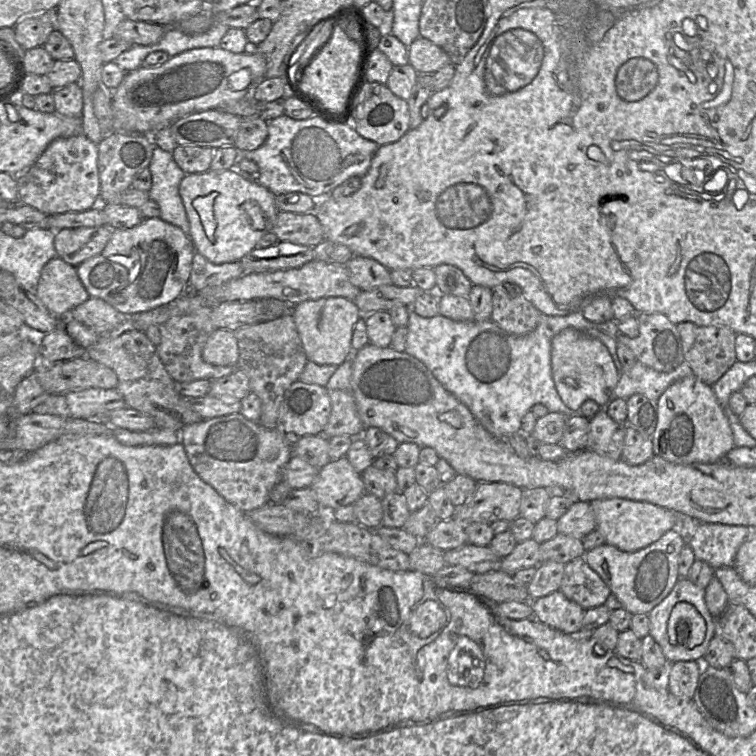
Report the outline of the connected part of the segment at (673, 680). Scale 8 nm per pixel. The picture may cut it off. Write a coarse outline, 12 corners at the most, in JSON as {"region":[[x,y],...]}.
{"region":[[703,663],[671,664],[668,691],[692,699]]}

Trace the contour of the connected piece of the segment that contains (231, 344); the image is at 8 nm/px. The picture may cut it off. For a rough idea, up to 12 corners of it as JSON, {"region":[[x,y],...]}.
{"region":[[214,330],[202,350],[215,366],[237,366],[235,333]]}

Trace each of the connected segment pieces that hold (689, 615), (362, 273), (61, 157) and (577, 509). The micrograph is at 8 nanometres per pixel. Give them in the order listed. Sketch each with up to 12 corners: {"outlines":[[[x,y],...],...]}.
{"outlines":[[[693,604],[672,608],[667,630],[672,644],[692,649],[707,626]],[[353,256],[344,266],[361,290],[392,284],[375,259]],[[52,141],[17,175],[19,203],[51,216],[100,204],[98,146]],[[576,501],[557,521],[559,533],[582,539],[597,529],[589,502]]]}

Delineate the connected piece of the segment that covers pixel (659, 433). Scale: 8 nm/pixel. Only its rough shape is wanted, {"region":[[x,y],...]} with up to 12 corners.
{"region":[[694,374],[657,400],[653,452],[676,464],[724,461],[733,432]]}

